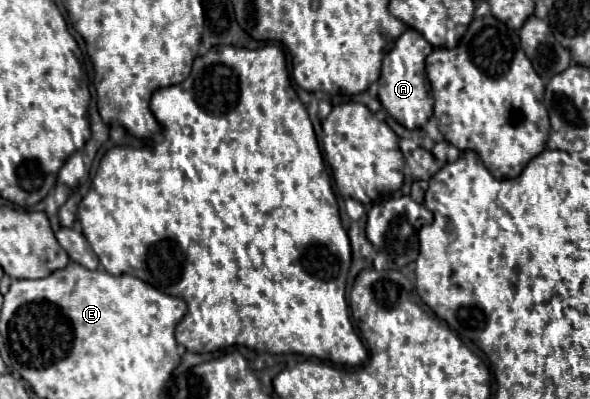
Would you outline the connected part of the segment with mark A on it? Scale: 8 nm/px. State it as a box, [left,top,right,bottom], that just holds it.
[379,28,433,130]

